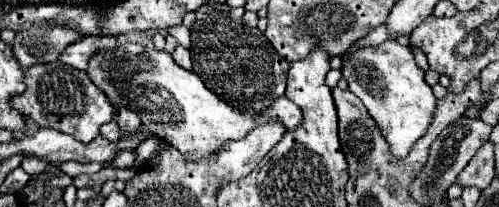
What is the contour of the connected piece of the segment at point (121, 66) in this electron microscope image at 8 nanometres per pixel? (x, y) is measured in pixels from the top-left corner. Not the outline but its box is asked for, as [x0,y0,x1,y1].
[88,43,302,163]

